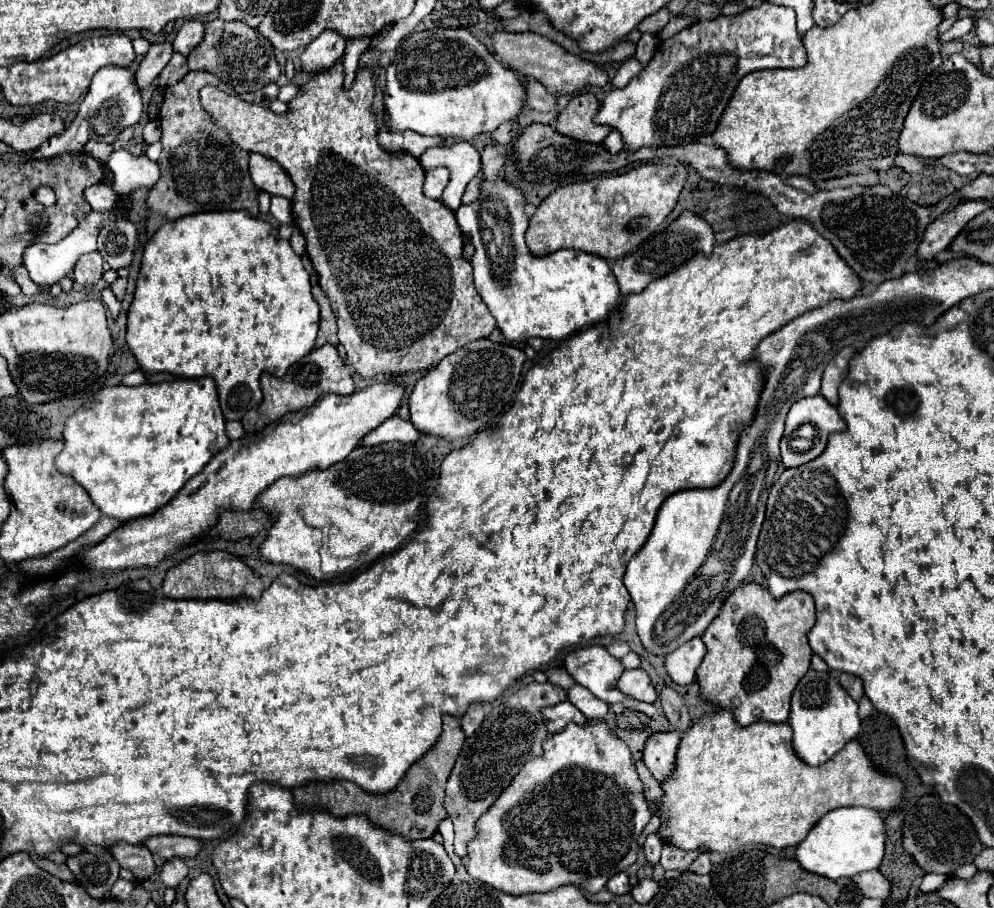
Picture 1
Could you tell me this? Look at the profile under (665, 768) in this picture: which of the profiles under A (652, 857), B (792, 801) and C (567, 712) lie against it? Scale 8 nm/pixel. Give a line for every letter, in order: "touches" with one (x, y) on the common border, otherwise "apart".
A: apart
B: touches (674, 761)
C: apart

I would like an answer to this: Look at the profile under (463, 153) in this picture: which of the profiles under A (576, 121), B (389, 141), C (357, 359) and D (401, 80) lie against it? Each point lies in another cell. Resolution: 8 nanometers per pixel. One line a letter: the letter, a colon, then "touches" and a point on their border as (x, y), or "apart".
A: apart
B: apart
C: touches (446, 205)
D: touches (462, 139)

